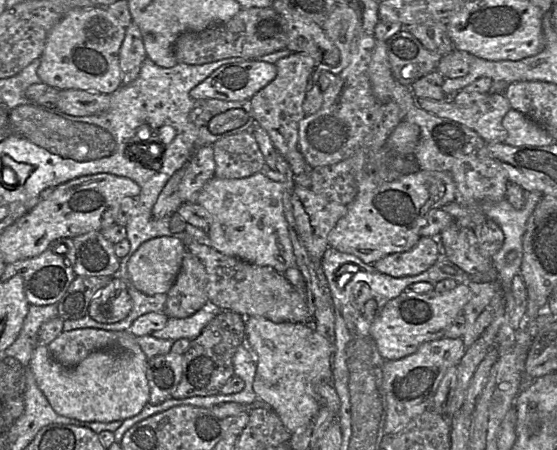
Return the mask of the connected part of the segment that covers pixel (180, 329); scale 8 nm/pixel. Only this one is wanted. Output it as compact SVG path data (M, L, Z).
M208 303L187 318L168 318L163 329L156 330L150 335L159 339L176 341L182 338L193 340L200 335L202 330L214 318L215 309Z

